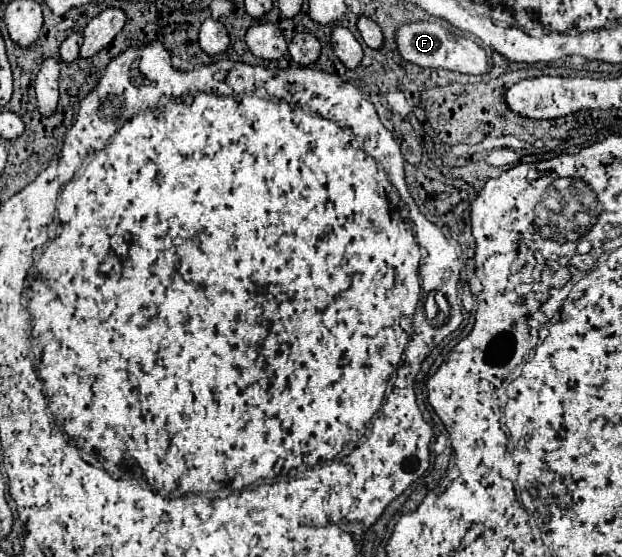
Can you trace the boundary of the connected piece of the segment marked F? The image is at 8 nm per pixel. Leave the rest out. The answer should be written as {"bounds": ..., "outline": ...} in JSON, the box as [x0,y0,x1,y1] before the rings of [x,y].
{"bounds":[395,20,491,76],"outline":[[[423,20],[423,22],[401,24],[395,32],[395,44],[397,44],[397,52],[405,62],[411,62],[421,68],[443,68],[443,70],[475,74],[475,76],[491,70],[491,62],[487,60],[485,50],[477,42],[473,42],[467,36],[457,36],[437,22]]]}

